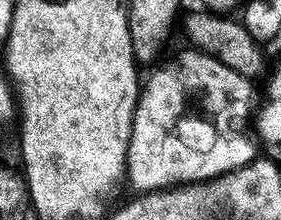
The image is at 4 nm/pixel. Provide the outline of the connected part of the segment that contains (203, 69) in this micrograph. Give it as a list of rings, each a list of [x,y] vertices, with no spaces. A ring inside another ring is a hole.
[[[193,47],[186,49],[170,60],[168,65],[156,70],[148,81],[146,79],[137,98],[125,174],[144,193],[167,190],[186,183],[204,182],[224,175],[251,163],[258,153],[246,137],[247,134],[234,132],[236,121],[239,121],[242,130],[247,128],[255,87],[253,80],[230,69],[213,55]],[[188,100],[194,104],[194,113],[186,112]]]

